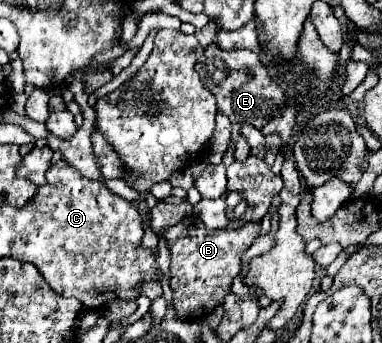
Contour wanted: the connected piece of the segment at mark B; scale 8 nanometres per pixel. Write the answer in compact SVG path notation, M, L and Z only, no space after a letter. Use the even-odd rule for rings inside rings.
M184 217L180 223L164 229L160 237L166 241L172 265L170 265L170 287L176 317L182 321L198 321L222 305L228 295L232 279L240 273L240 257L260 235L260 223L248 221L240 229L206 229L196 217Z

